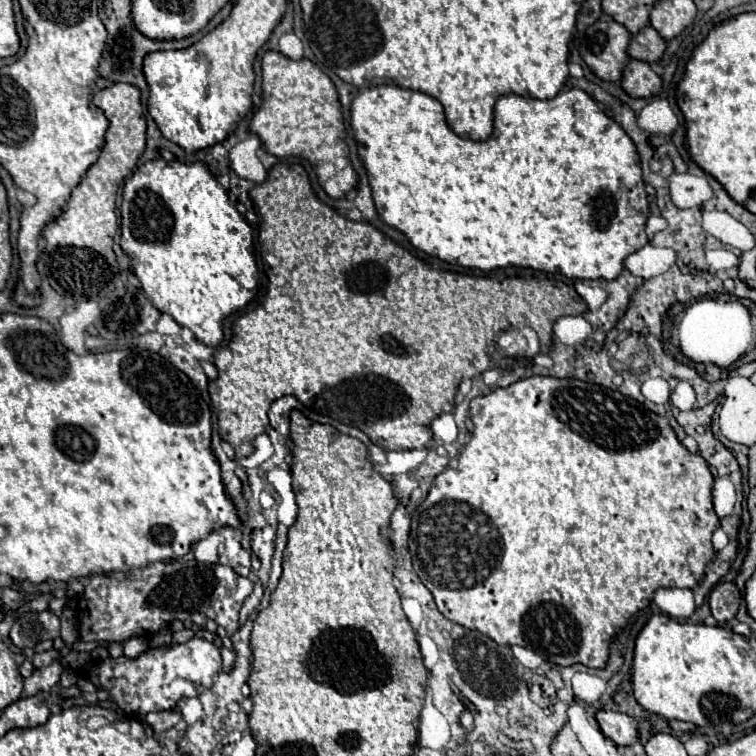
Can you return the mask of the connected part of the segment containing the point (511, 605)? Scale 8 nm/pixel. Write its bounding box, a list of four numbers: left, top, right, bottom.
[409,376,719,668]

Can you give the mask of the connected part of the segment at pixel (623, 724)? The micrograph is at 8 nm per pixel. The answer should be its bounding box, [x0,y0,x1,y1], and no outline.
[595,710,637,746]

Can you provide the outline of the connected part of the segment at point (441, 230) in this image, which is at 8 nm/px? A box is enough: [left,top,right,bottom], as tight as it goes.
[351,84,649,280]

